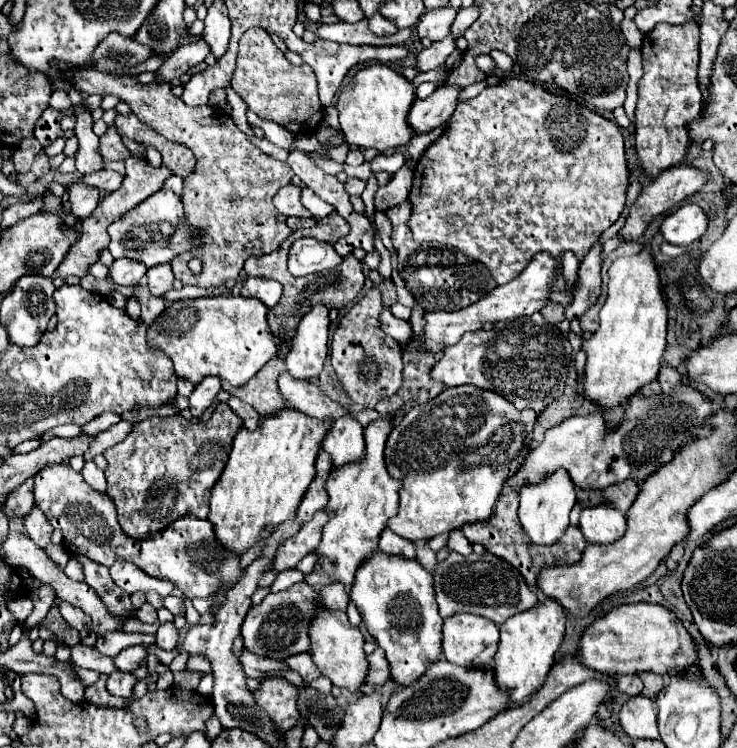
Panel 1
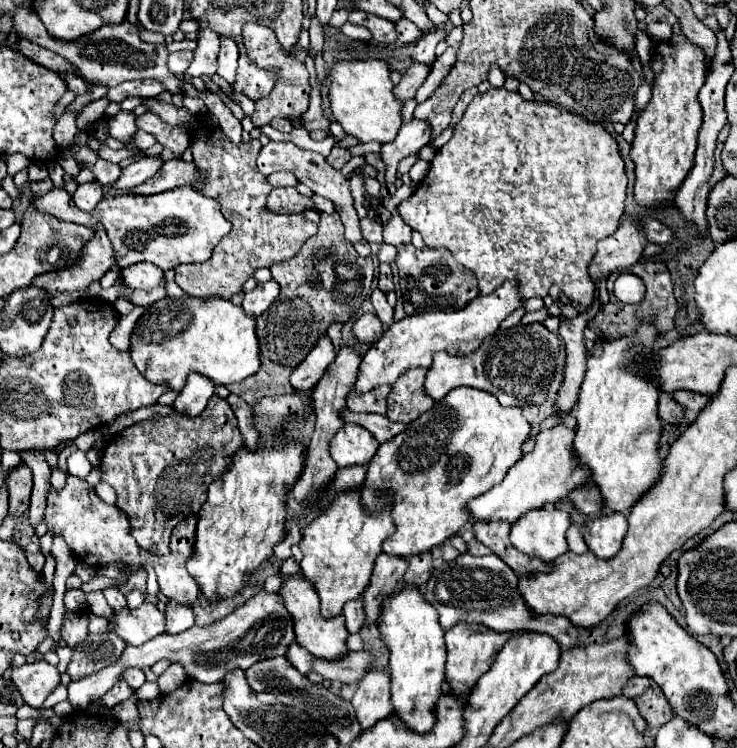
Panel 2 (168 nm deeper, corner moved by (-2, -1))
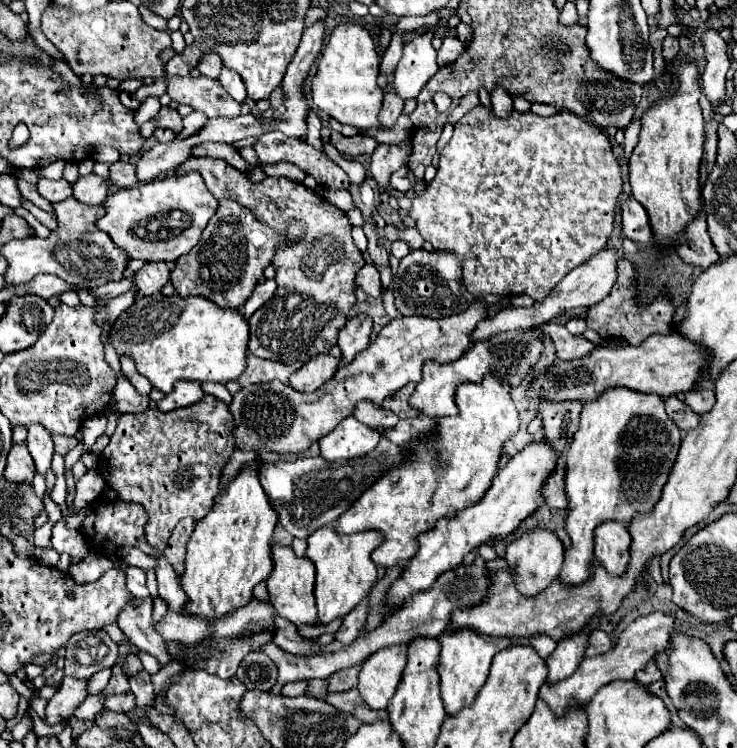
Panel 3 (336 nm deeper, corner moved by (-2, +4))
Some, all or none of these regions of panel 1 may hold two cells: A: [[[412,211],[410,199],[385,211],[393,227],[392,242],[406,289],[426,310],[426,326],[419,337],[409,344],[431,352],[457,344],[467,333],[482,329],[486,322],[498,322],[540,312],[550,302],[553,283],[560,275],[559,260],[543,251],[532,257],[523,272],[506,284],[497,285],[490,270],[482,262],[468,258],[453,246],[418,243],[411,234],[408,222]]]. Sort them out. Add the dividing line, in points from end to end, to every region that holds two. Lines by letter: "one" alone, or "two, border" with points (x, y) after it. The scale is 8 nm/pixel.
A: two, border (497, 287), (494, 287), (478, 301), (462, 309), (454, 311), (436, 310), (427, 313)

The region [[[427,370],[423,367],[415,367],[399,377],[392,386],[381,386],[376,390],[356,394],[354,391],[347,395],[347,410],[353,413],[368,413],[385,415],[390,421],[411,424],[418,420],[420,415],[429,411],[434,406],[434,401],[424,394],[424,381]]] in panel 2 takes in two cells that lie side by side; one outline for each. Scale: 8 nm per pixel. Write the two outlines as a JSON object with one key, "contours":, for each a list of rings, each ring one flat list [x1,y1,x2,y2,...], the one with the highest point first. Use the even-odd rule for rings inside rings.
{"contours":[[[415,367,399,377,388,394,385,417,390,421,411,424,434,406,435,402,424,394,426,375,426,369]],[[381,386,376,390,356,394,354,391,347,395,347,410,353,413,368,413,385,415,387,413,387,398,391,386]]]}

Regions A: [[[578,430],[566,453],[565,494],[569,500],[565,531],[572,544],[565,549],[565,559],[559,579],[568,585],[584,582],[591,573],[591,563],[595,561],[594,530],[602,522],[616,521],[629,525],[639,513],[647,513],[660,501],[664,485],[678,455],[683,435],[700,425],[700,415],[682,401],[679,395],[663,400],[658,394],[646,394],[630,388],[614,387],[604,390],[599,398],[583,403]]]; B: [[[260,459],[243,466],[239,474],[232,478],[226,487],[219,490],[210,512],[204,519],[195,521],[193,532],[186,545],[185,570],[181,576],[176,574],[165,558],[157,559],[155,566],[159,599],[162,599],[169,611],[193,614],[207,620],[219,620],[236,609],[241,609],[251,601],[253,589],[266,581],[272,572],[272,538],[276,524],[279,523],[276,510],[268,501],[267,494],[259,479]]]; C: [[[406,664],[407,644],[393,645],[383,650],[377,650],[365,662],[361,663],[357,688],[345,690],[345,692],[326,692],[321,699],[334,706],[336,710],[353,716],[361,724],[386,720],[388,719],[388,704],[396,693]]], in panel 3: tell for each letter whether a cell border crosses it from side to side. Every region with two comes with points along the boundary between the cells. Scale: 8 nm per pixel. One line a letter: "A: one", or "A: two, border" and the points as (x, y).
A: two, border (664, 400), (664, 409), (667, 415), (683, 434)
B: two, border (179, 576), (179, 584), (188, 600), (184, 604), (184, 610)
C: two, border (357, 688), (359, 696), (369, 707), (377, 710), (386, 710)

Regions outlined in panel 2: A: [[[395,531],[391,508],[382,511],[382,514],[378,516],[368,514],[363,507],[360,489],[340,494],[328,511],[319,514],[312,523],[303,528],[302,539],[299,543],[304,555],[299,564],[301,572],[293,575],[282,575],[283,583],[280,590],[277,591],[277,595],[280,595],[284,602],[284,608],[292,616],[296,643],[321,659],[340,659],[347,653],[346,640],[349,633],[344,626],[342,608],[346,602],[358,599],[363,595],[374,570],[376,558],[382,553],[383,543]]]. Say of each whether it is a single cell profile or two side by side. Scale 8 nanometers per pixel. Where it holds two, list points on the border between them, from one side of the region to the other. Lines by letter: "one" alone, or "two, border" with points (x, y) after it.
A: two, border (301, 571), (319, 598), (319, 612), (325, 617), (335, 617), (340, 614)

